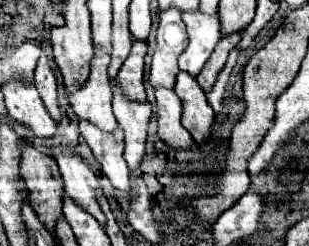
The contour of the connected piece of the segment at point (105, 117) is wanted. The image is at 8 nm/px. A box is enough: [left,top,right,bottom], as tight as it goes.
[68,47,118,131]

